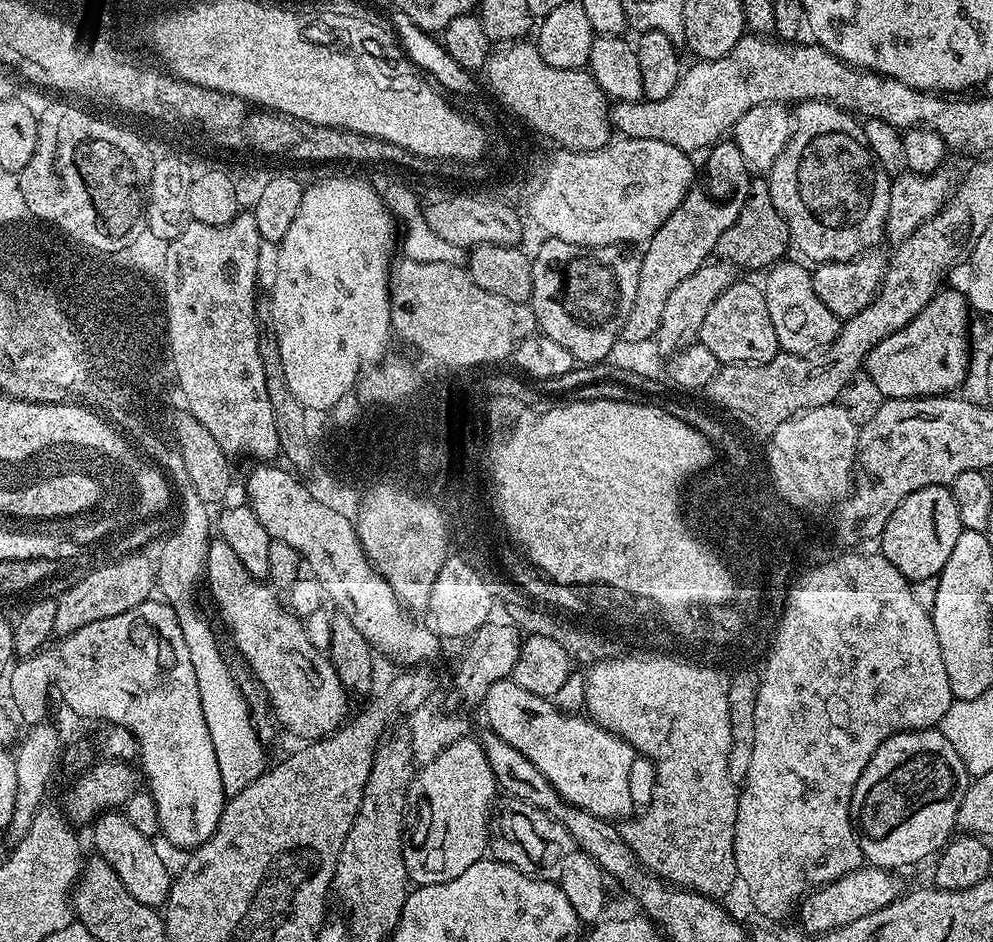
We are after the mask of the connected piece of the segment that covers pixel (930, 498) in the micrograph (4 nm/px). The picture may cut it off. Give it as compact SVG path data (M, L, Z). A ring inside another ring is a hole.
M942 484L926 486L898 502L878 537L879 551L909 582L935 580L954 551L961 531L958 506L951 487Z

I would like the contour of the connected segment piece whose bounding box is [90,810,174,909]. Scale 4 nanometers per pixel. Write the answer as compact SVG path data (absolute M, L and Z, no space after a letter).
M109 810L100 813L91 825L92 844L96 847L95 855L106 863L122 878L122 886L130 890L130 894L138 902L146 906L159 909L167 904L168 895L174 883L173 873L168 873L160 852L155 848L153 841L147 836L138 834L134 826L124 817L123 811Z

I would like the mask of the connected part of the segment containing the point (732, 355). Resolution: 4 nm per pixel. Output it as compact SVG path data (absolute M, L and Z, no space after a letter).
M759 283L730 285L706 310L706 318L698 325L698 340L714 353L721 365L725 364L765 364L781 351L778 334L770 323L766 310L766 298Z

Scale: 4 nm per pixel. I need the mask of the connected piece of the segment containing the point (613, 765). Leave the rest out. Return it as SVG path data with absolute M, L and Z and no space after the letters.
M512 678L494 682L486 690L482 711L490 731L526 754L567 804L613 822L633 815L632 763L638 753L622 736L608 732L587 715L561 712L549 697L524 690Z

